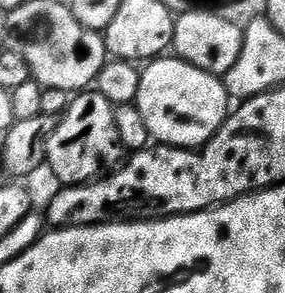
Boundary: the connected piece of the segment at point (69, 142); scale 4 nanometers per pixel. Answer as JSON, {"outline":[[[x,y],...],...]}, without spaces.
{"outline":[[[85,90],[74,95],[69,104],[69,109],[57,121],[55,134],[47,142],[47,168],[61,179],[62,185],[66,184],[89,184],[92,180],[100,180],[102,176],[112,173],[126,159],[127,150],[121,144],[119,130],[115,126],[115,106],[103,98],[95,90]]]}

